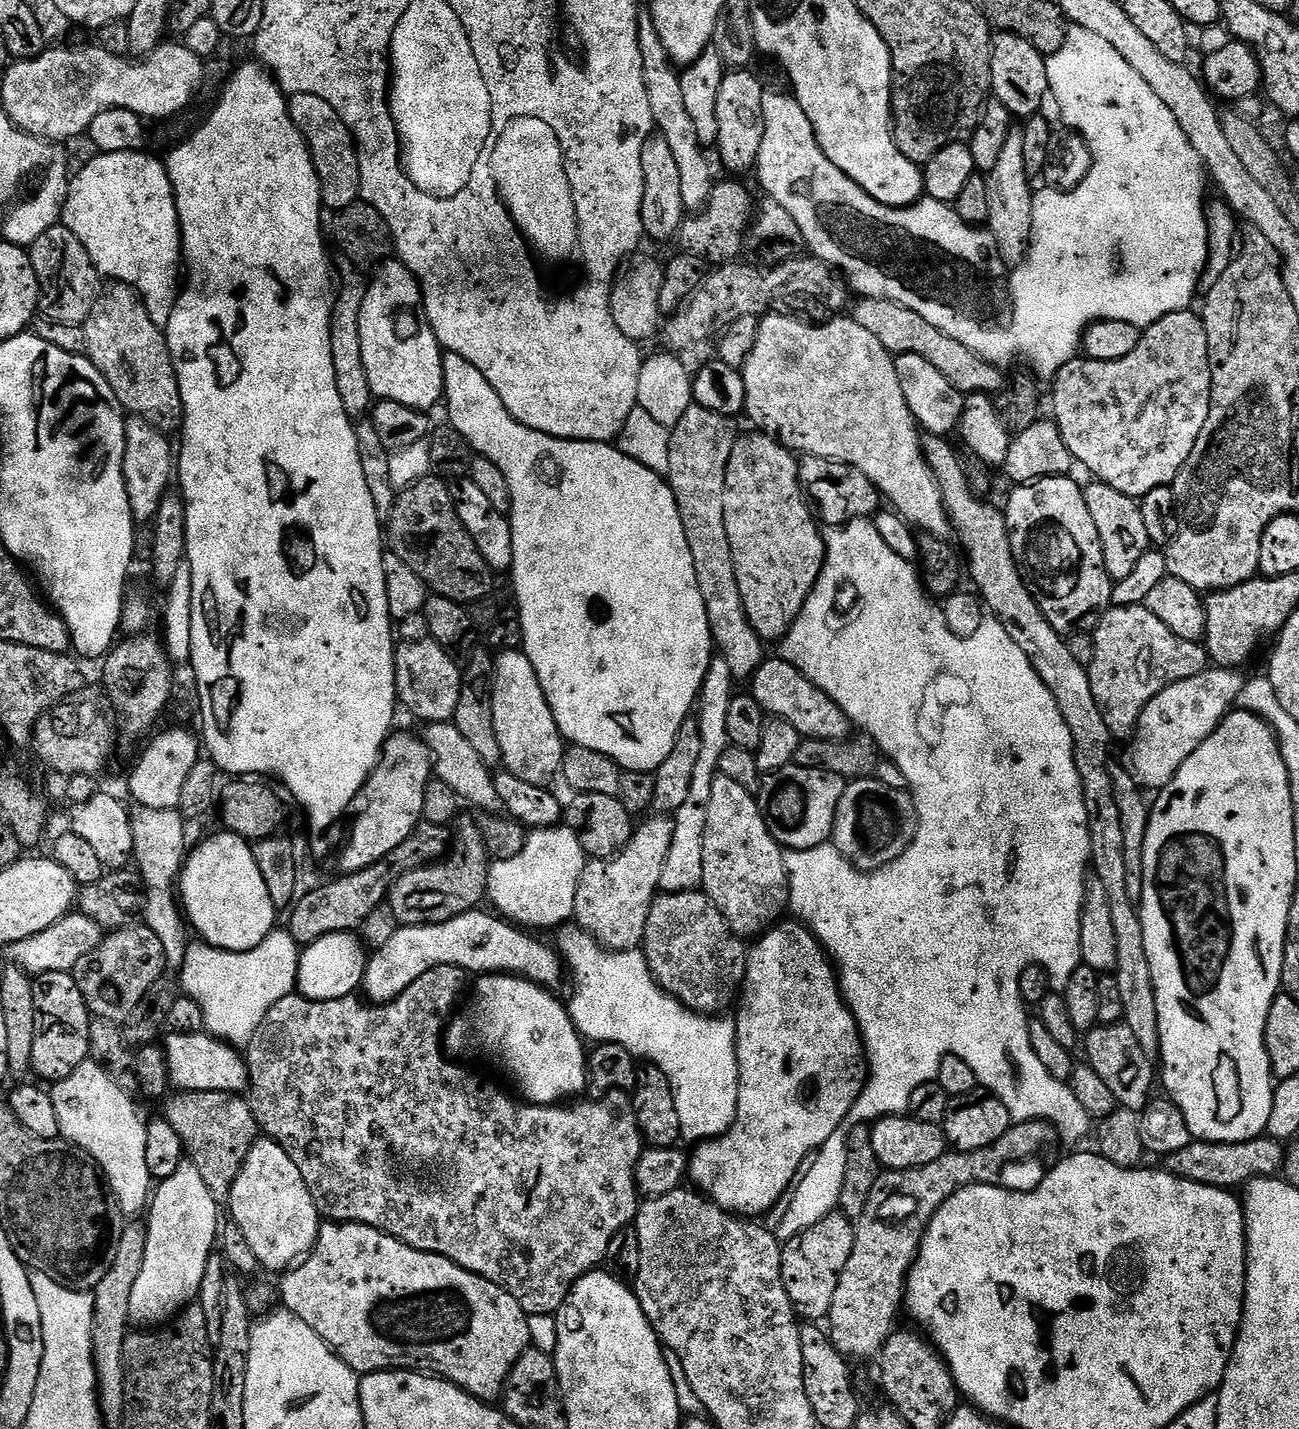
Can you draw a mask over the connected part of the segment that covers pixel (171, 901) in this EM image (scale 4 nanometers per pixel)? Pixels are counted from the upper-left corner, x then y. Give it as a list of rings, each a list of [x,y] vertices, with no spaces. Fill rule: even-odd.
[[[139,806],[133,807],[130,815],[134,830],[134,864],[144,879],[146,893],[142,920],[150,930],[154,930],[154,934],[158,934],[162,950],[166,950],[167,967],[180,970],[190,943],[190,932],[178,903],[176,889],[190,848],[188,832],[184,829],[186,821],[176,810],[150,810]]]

